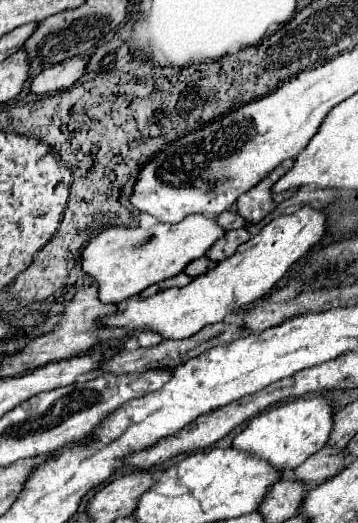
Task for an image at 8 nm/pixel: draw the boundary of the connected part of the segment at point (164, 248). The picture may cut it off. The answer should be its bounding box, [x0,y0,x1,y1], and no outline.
[82,214,224,304]

